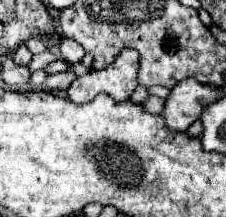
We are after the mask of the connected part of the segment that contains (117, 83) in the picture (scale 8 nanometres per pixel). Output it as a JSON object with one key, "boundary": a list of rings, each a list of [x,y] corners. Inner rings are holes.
{"boundary":[[[123,50],[111,66],[103,70],[91,70],[89,74],[79,76],[67,90],[69,100],[75,104],[85,104],[101,92],[113,96],[115,102],[129,100],[129,96],[137,88],[137,72],[139,72],[137,50]]]}

